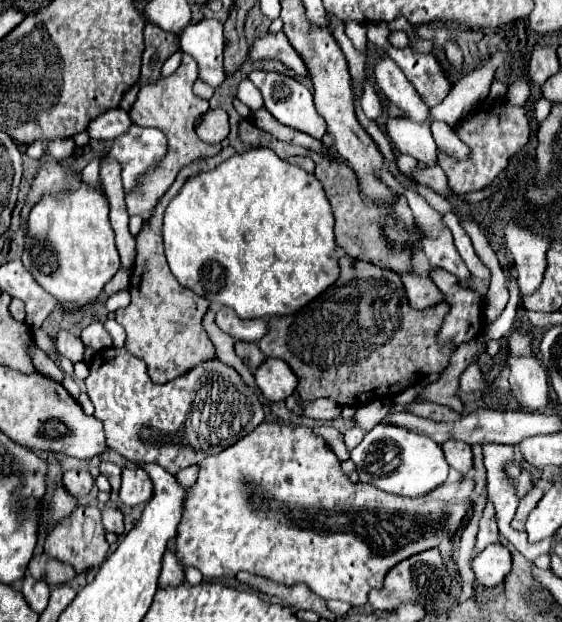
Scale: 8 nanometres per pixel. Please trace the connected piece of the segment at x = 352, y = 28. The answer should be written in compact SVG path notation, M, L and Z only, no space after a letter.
M348 21L346 23L346 35L352 41L352 45L354 45L356 51L368 55L368 39L366 39L366 25L364 23Z

